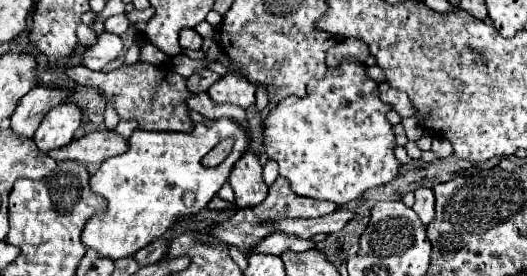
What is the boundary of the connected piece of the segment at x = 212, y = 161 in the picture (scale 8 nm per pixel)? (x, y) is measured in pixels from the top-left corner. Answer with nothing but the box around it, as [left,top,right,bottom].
[201,139,233,167]

